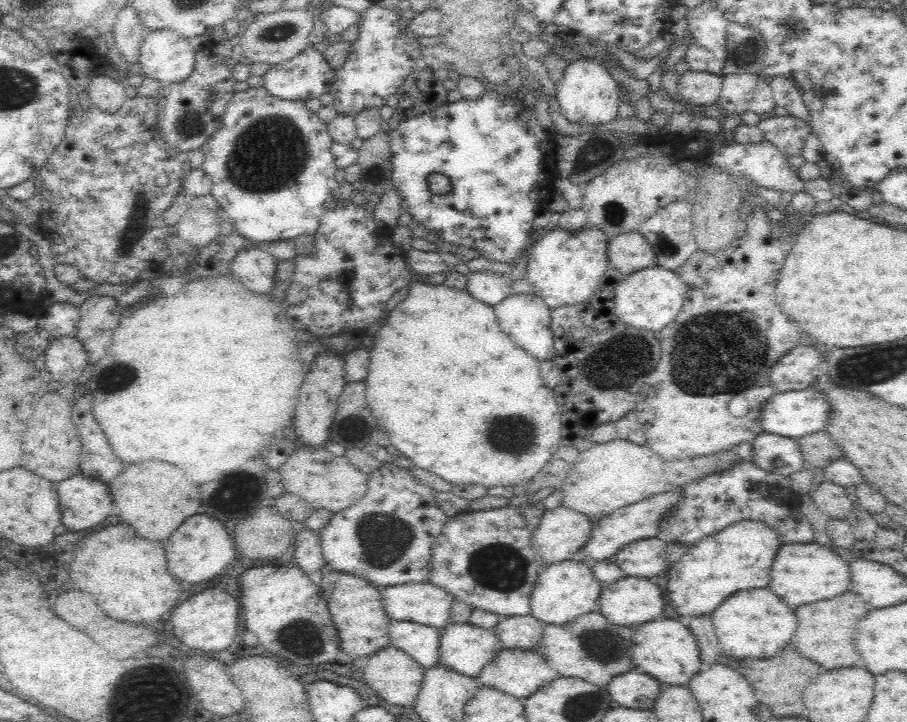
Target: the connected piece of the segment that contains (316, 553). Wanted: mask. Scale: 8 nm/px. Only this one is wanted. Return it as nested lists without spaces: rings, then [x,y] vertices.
[[[298,529],[292,545],[295,551],[293,563],[309,576],[317,577],[324,565],[318,533]]]

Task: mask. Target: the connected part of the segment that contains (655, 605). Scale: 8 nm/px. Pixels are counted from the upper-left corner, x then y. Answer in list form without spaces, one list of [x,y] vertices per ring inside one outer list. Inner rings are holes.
[[[626,577],[604,586],[598,596],[600,613],[610,624],[634,626],[650,622],[664,610],[664,586],[658,582]]]

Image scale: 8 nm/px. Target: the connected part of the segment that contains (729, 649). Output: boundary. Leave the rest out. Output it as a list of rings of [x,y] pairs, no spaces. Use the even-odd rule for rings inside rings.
[[[768,588],[736,592],[728,600],[724,600],[724,604],[720,604],[720,608],[712,614],[712,622],[722,652],[738,658],[770,658],[780,652],[796,632],[794,612]]]

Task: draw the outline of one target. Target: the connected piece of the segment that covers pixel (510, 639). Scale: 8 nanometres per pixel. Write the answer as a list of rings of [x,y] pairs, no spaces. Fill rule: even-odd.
[[[510,616],[501,618],[492,630],[500,639],[504,649],[536,649],[542,638],[544,624],[534,616]]]

